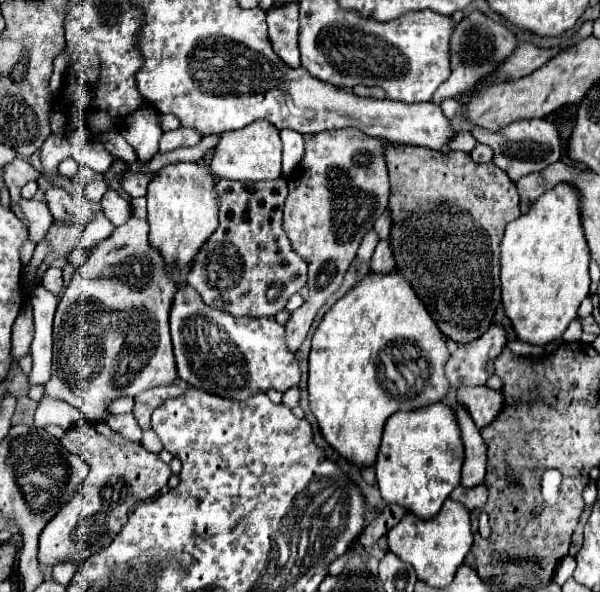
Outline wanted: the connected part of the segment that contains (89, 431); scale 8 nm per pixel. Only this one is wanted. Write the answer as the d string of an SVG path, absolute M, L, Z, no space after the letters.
M78 421L70 431L66 431L62 445L70 453L78 453L88 463L90 473L78 493L42 531L38 547L38 561L42 565L58 565L66 561L80 565L102 547L108 547L126 523L130 509L136 503L158 495L172 473L158 455L146 451L142 443L132 443L114 433L106 423L90 425L88 421Z

